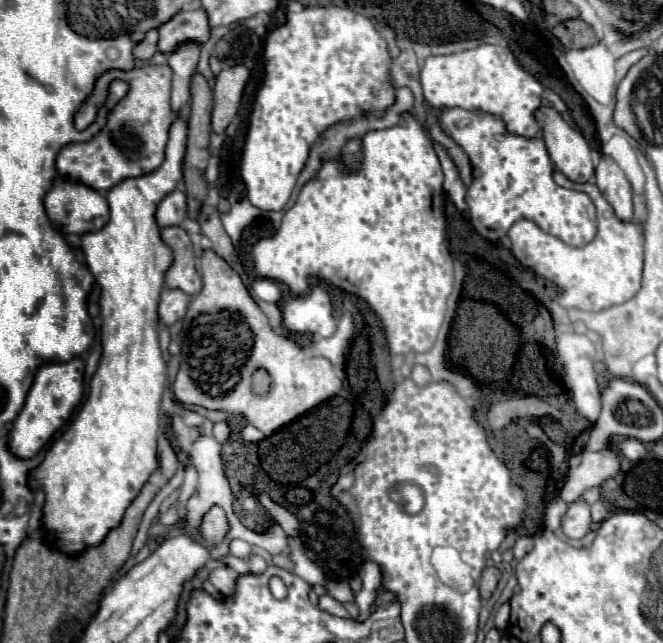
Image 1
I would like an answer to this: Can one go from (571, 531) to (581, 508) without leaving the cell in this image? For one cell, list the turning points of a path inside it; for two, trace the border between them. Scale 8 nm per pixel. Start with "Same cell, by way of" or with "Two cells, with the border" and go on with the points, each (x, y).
Same cell, by way of (574, 524)

